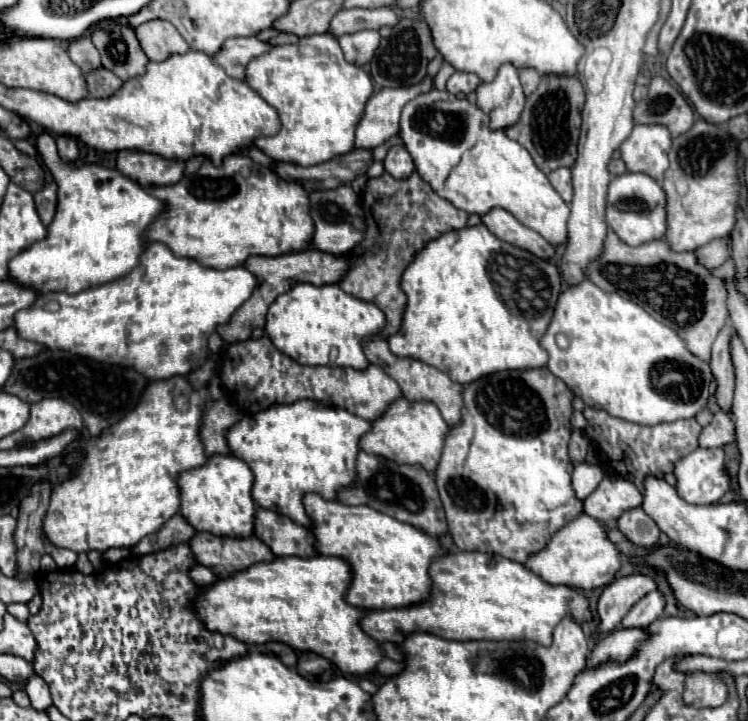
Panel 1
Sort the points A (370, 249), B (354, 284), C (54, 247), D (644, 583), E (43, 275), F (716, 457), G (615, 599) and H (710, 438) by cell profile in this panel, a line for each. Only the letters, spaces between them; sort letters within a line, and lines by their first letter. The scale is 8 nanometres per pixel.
A B
C E
D G
F
H

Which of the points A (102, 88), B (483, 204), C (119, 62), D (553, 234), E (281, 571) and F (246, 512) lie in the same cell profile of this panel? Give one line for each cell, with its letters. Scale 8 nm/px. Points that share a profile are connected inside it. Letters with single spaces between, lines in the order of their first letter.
A
B D
C
E
F

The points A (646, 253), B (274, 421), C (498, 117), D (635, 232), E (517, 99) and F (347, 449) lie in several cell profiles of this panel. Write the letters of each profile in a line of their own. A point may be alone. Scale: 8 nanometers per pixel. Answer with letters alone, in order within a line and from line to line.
A
B F
C E
D

